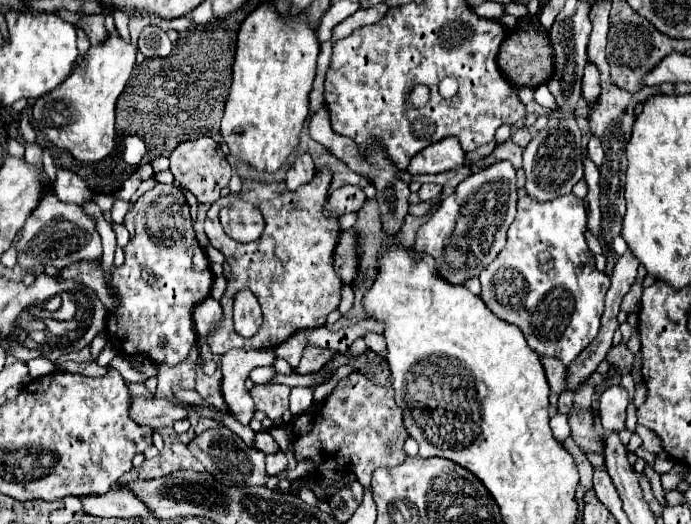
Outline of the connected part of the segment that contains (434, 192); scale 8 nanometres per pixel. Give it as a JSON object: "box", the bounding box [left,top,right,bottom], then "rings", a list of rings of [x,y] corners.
{"box":[418,184,442,202],"rings":[[[422,184],[418,196],[420,196],[422,202],[430,202],[430,200],[436,198],[440,192],[442,192],[442,186],[440,186],[440,184]]]}

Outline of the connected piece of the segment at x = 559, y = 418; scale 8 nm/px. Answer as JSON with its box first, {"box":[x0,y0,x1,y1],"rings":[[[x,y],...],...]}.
{"box":[550,414,570,442],"rings":[[[556,414],[552,420],[550,420],[550,428],[552,428],[552,434],[558,442],[562,442],[566,436],[570,436],[570,426],[568,426],[568,416],[566,414]]]}

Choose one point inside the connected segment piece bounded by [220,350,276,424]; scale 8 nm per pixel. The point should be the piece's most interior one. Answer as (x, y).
(236, 366)

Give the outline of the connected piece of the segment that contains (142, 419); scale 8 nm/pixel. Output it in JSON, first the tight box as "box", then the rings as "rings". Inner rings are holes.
{"box":[130,398,188,428],"rings":[[[132,398],[132,410],[130,416],[140,426],[166,428],[172,426],[176,420],[188,418],[188,410],[180,404],[174,404],[170,400],[148,400],[148,398]]]}

